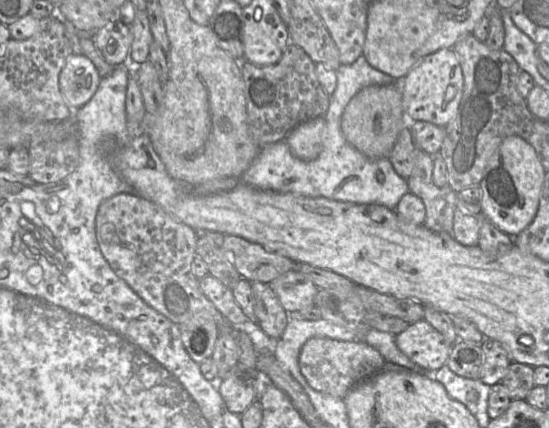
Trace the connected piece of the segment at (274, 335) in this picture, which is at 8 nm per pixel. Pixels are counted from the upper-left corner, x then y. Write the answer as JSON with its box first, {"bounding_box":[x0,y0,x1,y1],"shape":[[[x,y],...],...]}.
{"bounding_box":[251,282,289,341],"shape":[[[251,282],[251,288],[256,322],[269,338],[276,341],[287,326],[289,313],[281,306],[270,284]]]}

